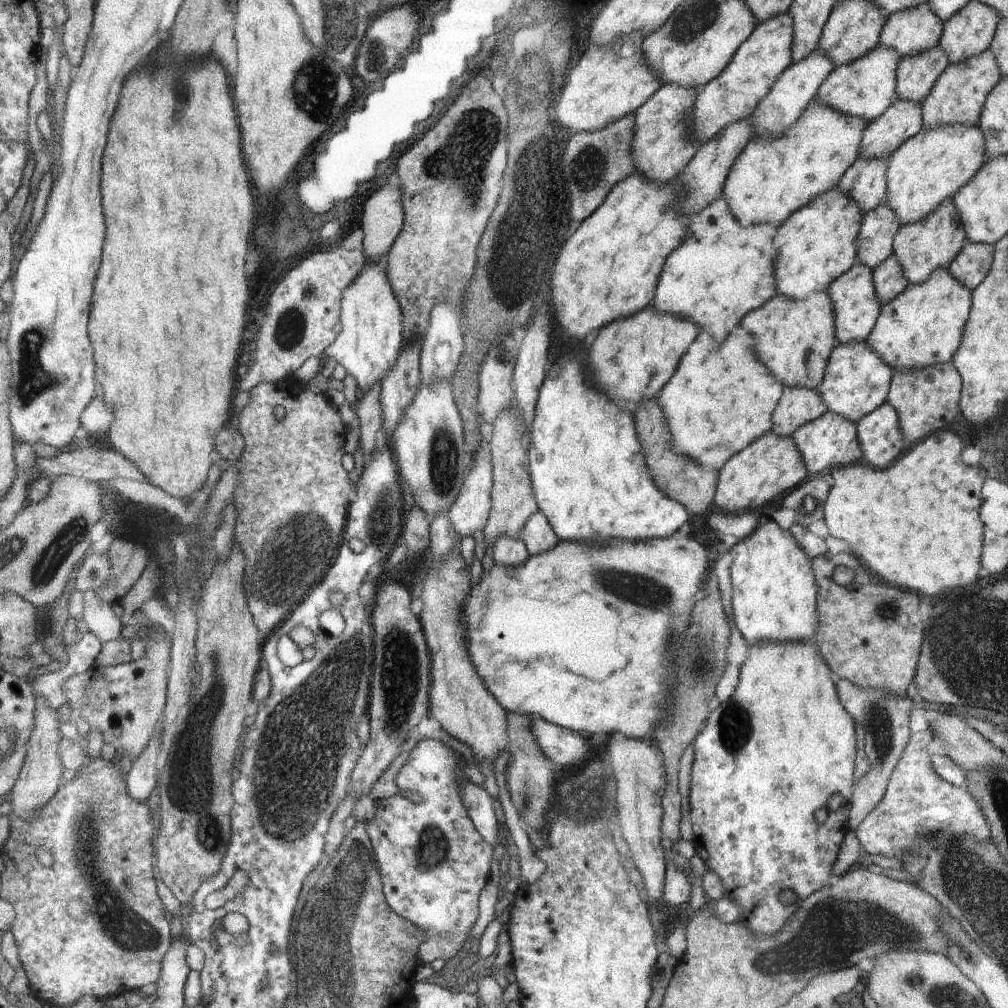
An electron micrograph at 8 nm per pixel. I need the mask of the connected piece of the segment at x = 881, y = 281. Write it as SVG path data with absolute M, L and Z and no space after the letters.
M890 256L882 264L878 264L872 274L875 280L876 298L879 298L881 307L886 306L888 302L892 302L910 288L907 278L904 278L903 270L900 268L898 260L894 260L894 256Z

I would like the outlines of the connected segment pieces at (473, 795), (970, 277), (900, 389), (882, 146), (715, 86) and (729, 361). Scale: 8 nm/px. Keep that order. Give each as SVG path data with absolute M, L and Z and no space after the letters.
M470 782L460 784L460 796L464 798L468 815L478 828L479 834L483 836L484 842L488 842L490 846L496 846L500 826L495 816L491 796L478 784L470 784Z
M966 243L963 251L948 266L948 272L952 278L956 278L960 284L973 291L988 275L992 256L994 256L994 245Z
M952 362L922 370L896 372L888 404L899 414L900 434L903 434L903 443L907 449L942 430L954 420L960 400L960 388L963 388L960 376Z
M896 99L892 106L867 124L860 142L860 158L876 158L896 152L922 129L921 104Z
M784 12L756 27L724 71L700 88L693 106L694 140L701 145L706 144L710 138L720 133L720 130L751 117L756 104L764 99L772 86L793 64L792 18L788 12Z
M736 326L724 342L716 344L709 337L708 330L701 330L699 337L690 344L682 356L676 372L656 398L668 430L672 435L672 452L682 454L708 470L720 470L732 457L760 438L762 434L776 434L776 424L780 418L780 402L788 398L788 386L778 376L772 374L767 366L760 364L754 354L756 340L742 328Z

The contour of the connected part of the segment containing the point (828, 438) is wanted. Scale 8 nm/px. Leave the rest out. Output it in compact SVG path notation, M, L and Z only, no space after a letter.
M828 411L823 417L800 426L792 436L800 454L803 456L810 477L830 473L834 469L862 462L863 450L859 443L858 426L836 412Z

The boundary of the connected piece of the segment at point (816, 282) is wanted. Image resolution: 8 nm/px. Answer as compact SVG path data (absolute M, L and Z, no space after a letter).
M836 189L820 194L820 198L812 200L808 206L802 206L792 214L792 218L780 226L780 238L776 238L776 246L780 246L780 294L788 294L786 298L804 300L808 298L808 294L826 291L836 278L848 273L857 263L856 240L863 214L852 198Z

